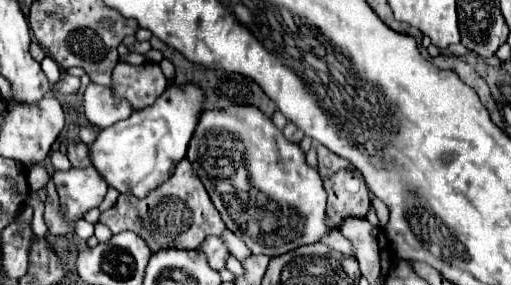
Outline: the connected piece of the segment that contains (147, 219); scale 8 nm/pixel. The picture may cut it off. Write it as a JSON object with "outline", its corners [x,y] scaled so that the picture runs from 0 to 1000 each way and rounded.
{"outline":[[[358,554],[342,611],[315,653],[307,653],[292,688],[264,695],[252,681],[237,681],[221,730],[198,744],[194,779],[209,786],[221,821],[256,807],[272,821],[295,870],[295,884],[331,877],[331,870],[386,870],[401,828],[432,828],[440,807],[440,786],[429,758],[429,744],[417,730],[417,709],[409,702],[409,681],[401,674],[401,653],[393,646],[386,604],[378,604],[378,582],[366,554]]]}

